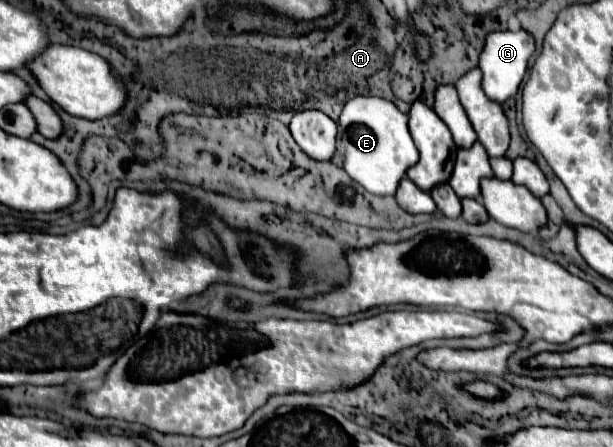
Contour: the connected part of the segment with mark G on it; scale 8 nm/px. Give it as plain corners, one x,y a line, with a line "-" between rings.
524,28
516,32
492,32
486,40
484,52
480,56
480,70
484,72
482,88
490,100
506,102
510,96
518,92
520,82
528,70
528,58
534,52
534,36

